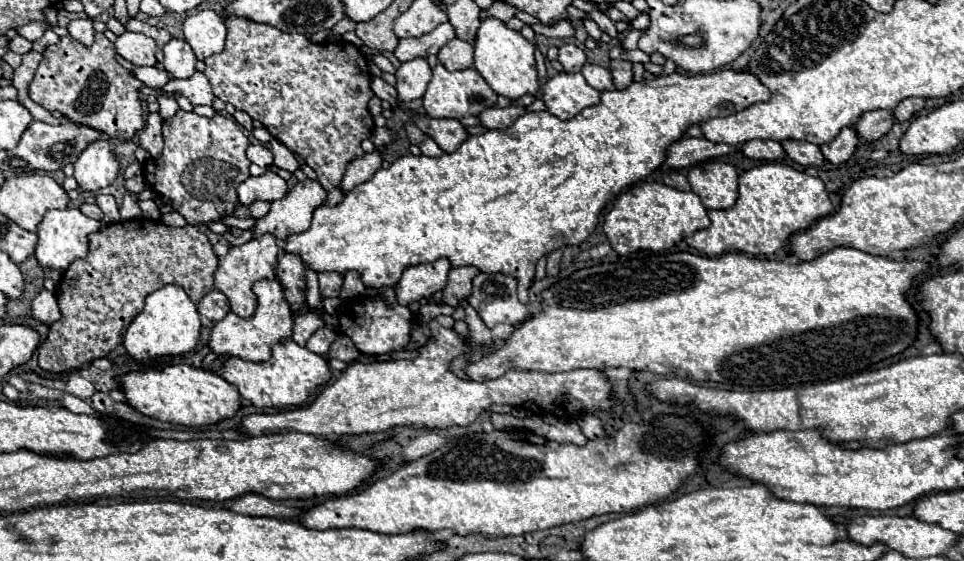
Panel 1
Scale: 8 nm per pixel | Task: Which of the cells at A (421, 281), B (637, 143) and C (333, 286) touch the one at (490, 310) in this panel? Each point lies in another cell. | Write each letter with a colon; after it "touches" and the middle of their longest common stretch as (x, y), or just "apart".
A: apart
B: touches (510, 275)
C: apart

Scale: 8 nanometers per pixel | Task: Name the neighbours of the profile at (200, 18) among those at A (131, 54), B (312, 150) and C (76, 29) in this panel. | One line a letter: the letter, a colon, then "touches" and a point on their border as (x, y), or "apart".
A: apart
B: touches (224, 42)
C: apart

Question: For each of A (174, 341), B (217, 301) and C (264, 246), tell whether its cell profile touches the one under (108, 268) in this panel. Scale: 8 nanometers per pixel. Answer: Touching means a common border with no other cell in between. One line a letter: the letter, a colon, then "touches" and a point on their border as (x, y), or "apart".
A: touches (151, 293)
B: touches (204, 295)
C: touches (214, 273)

